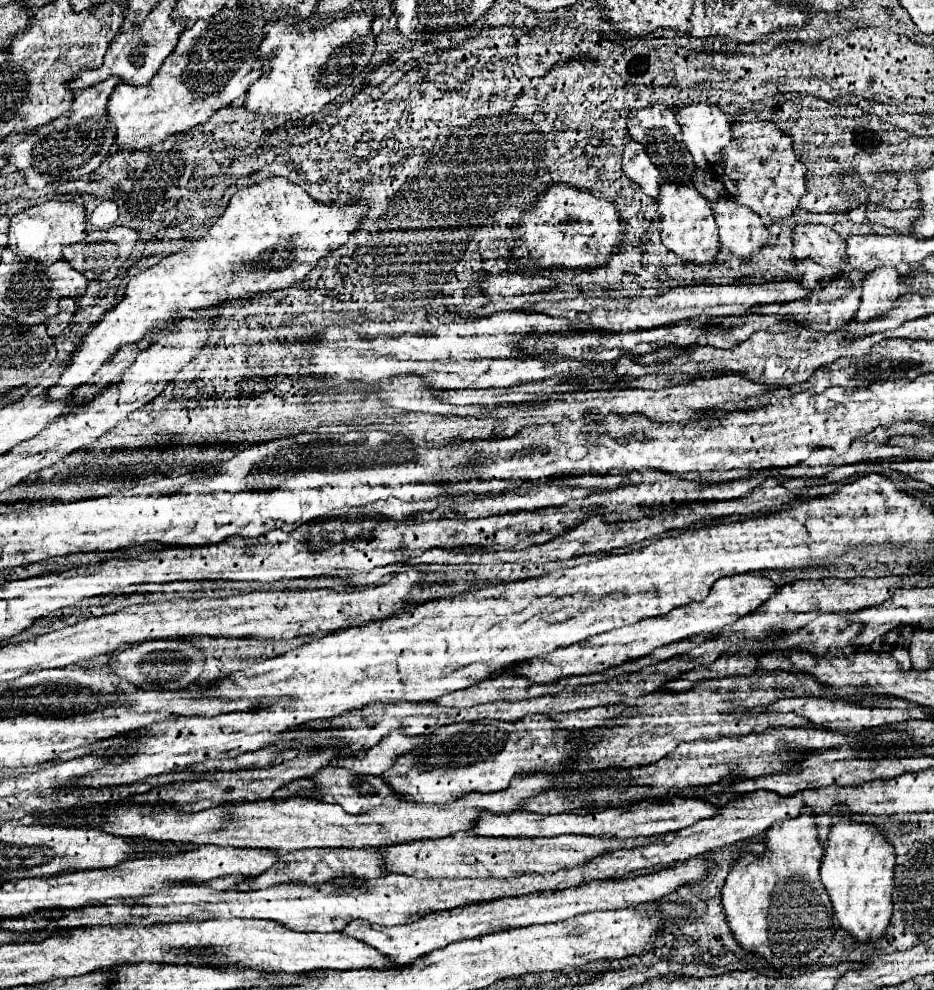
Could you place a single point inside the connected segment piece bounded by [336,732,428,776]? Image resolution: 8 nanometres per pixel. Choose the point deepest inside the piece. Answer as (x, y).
(374, 761)

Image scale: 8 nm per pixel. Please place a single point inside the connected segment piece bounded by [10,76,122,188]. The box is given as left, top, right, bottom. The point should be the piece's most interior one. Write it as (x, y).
(71, 147)

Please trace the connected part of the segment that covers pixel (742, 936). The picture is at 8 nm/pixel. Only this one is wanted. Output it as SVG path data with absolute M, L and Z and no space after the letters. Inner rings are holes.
M804 808L804 812L800 812L798 818L776 822L772 828L768 828L764 836L764 846L766 846L764 856L744 854L730 866L726 884L722 888L722 904L726 920L732 928L736 942L744 950L766 958L776 970L794 972L804 966L812 968L814 964L818 964L834 932L838 930L838 920L832 914L830 896L820 882L820 860L824 848L820 846L816 832L816 816L812 816L812 812Z

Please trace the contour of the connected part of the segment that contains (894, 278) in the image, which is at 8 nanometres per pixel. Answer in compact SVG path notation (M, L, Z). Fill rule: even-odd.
M880 266L864 276L864 290L860 310L856 314L858 322L866 322L880 314L886 314L894 300L908 292L906 285L894 266Z

